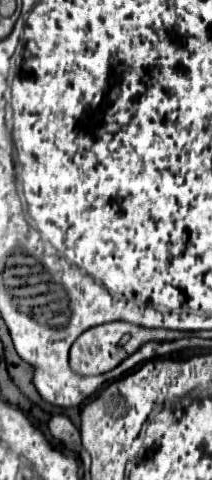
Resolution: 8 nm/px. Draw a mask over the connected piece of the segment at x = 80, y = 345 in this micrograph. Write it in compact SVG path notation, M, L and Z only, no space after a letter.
M109 322L109 324L89 328L87 332L83 332L81 338L77 338L77 342L73 342L71 352L69 352L69 364L71 364L71 370L77 372L79 376L105 374L105 372L117 368L125 358L129 358L133 352L137 352L143 344L147 344L151 340L167 342L167 340L179 340L183 336L185 336L183 332L169 332L169 330L161 330L161 328L149 330L149 328L125 324L125 322Z

